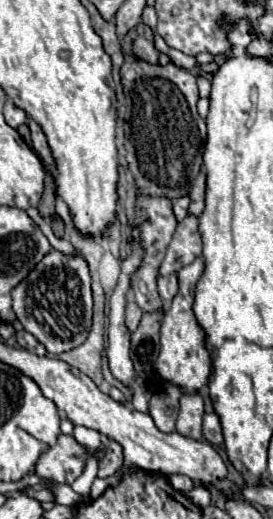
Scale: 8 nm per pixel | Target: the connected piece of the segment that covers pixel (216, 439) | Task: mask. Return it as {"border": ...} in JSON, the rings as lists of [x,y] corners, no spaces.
{"border":[[[205,414],[203,418],[203,436],[211,442],[211,444],[223,444],[223,434],[221,434],[221,422],[219,416],[213,414]]]}

